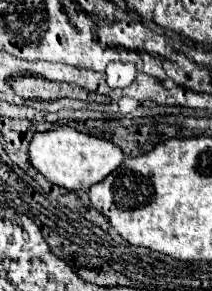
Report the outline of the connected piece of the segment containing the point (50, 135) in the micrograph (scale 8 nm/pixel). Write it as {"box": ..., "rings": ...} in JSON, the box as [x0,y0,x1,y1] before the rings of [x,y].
{"box":[29,126,123,190],"rings":[[[57,126],[33,136],[29,144],[31,164],[53,184],[67,190],[89,190],[93,184],[107,178],[115,168],[123,164],[123,152],[111,140],[95,138],[91,134],[77,132],[71,126]]]}

